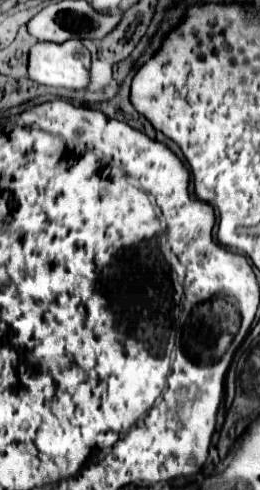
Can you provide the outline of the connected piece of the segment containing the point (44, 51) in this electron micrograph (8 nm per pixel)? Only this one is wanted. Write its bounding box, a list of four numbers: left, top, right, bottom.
[27,39,91,91]

